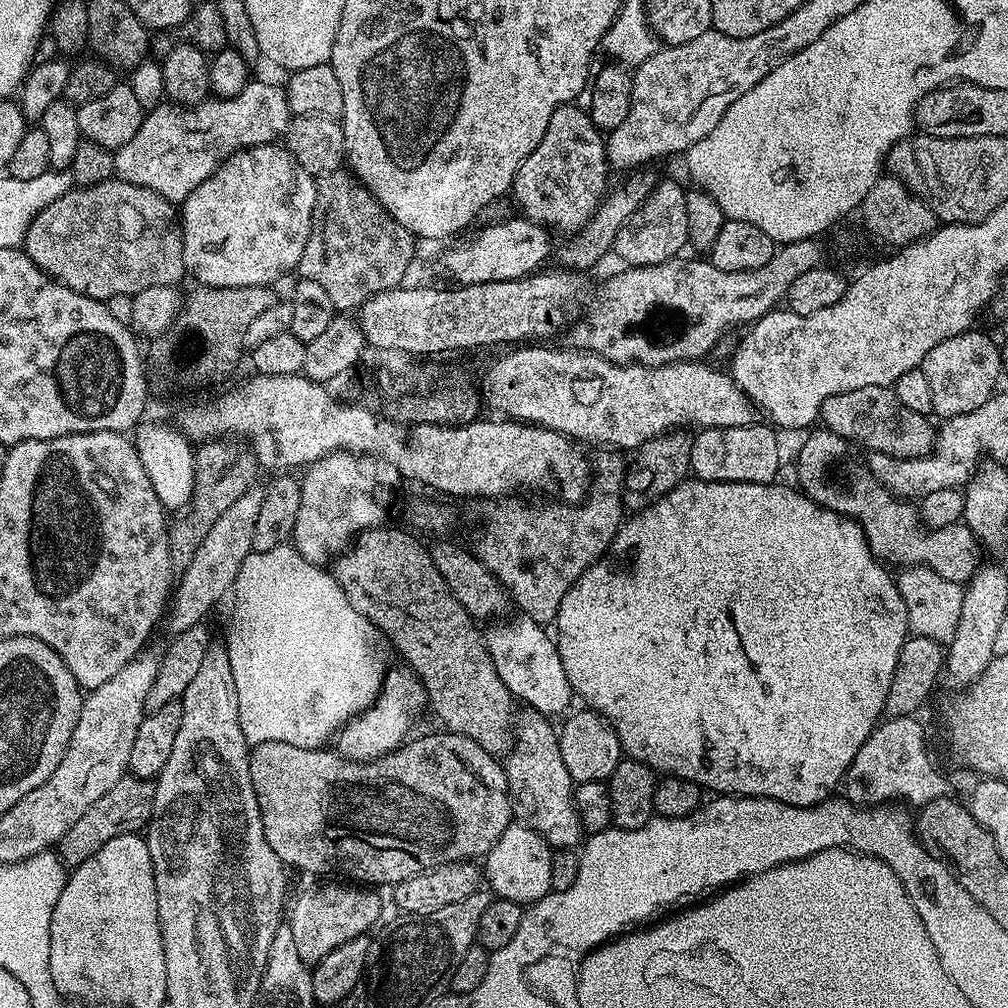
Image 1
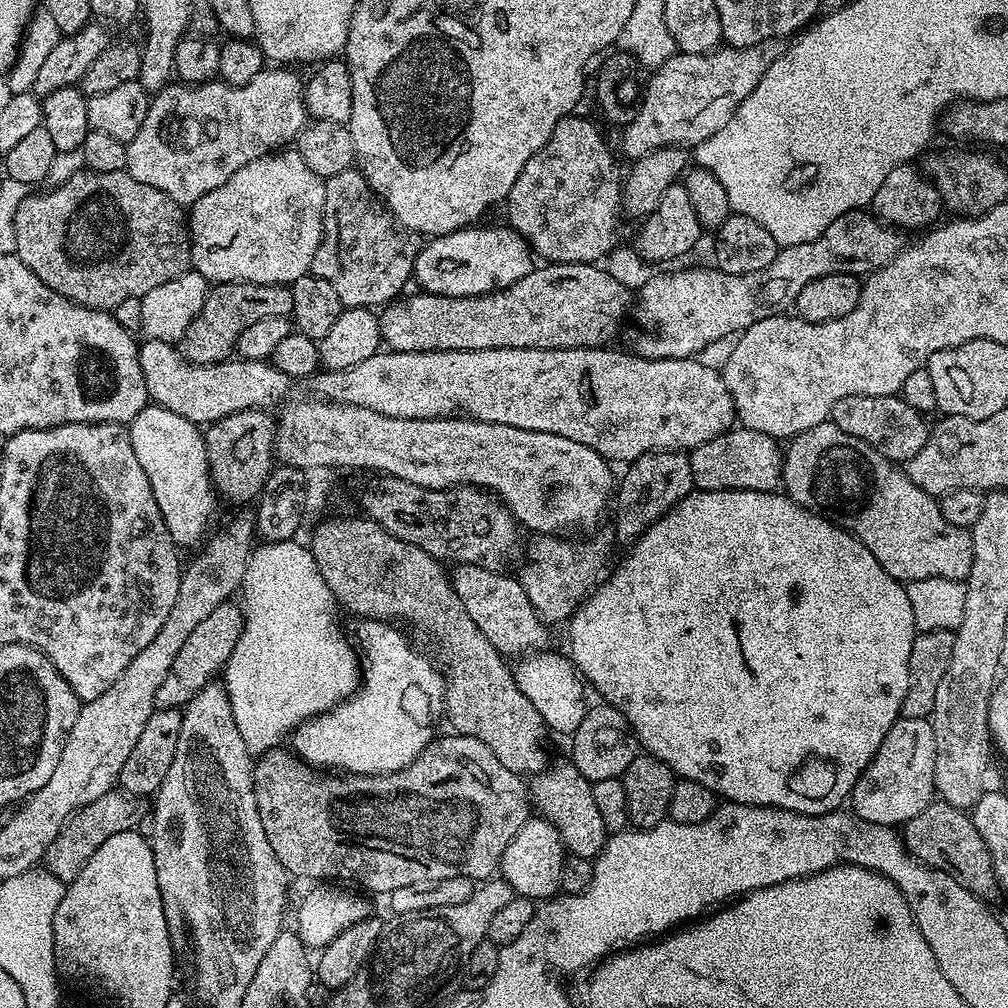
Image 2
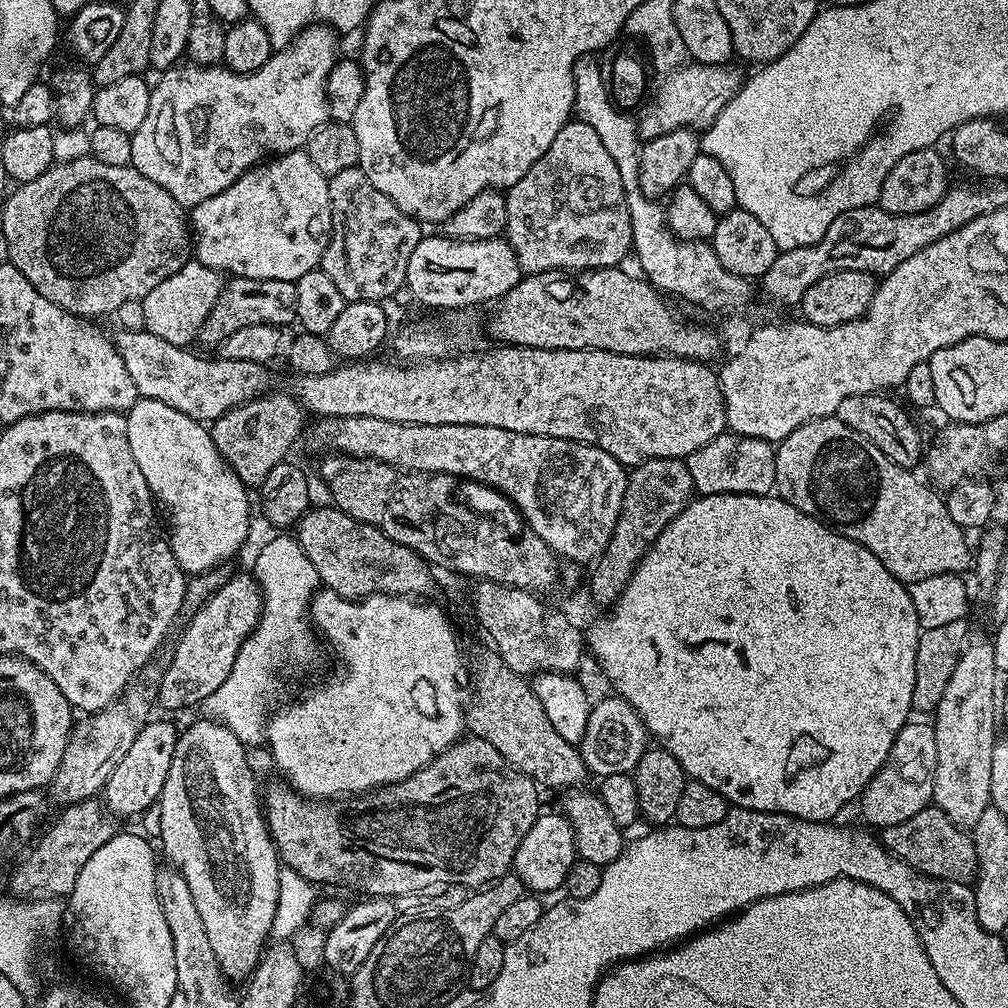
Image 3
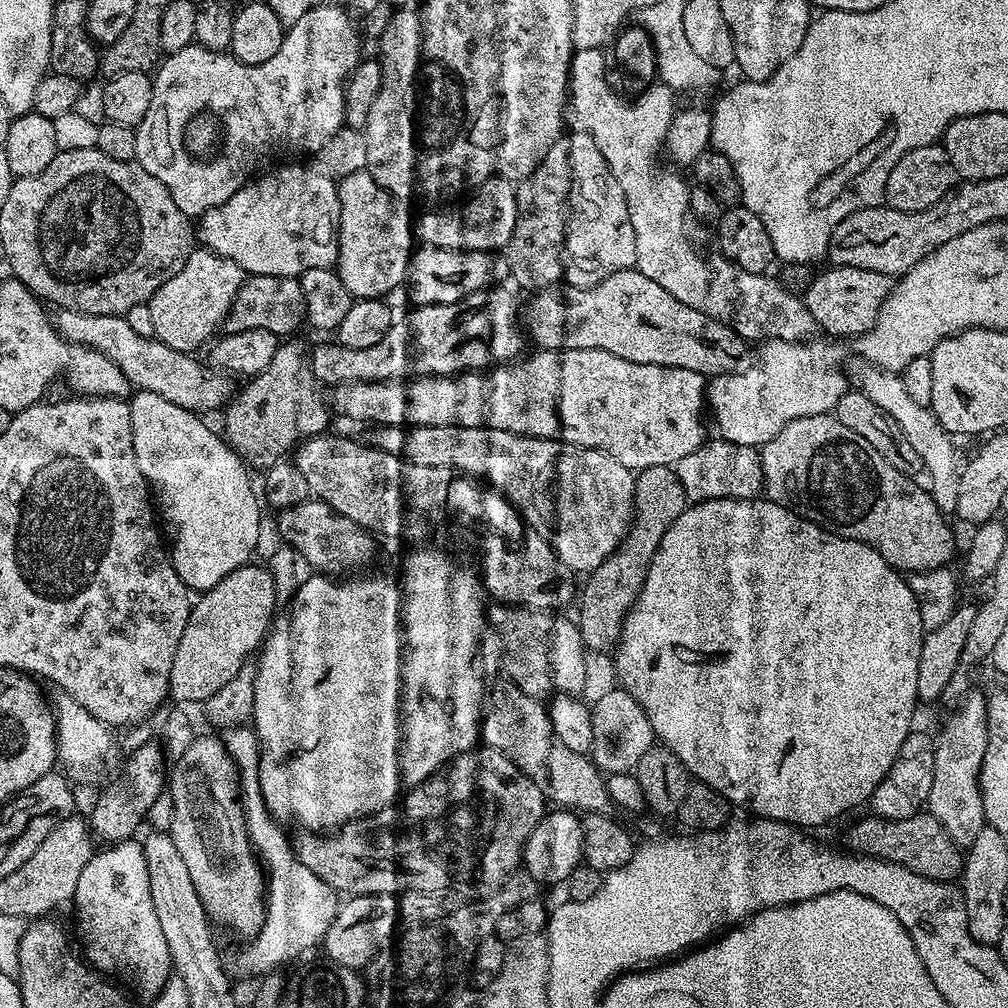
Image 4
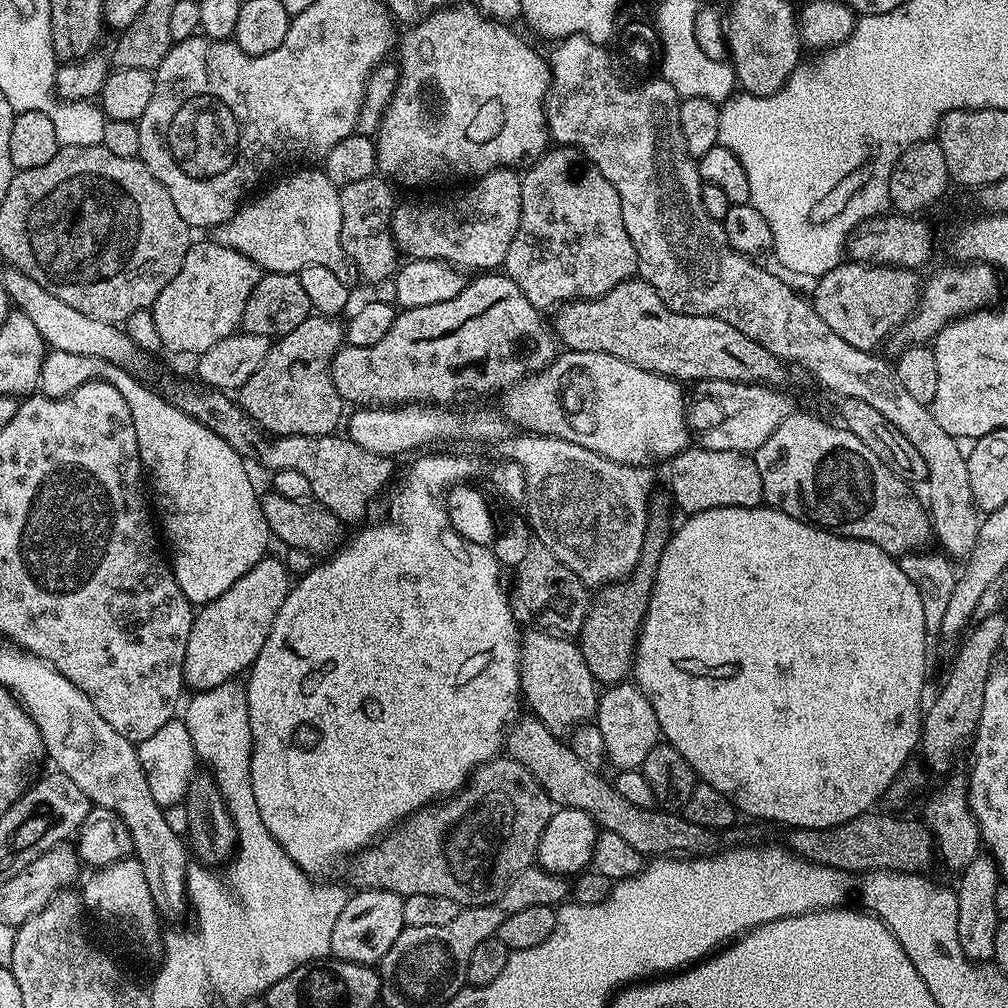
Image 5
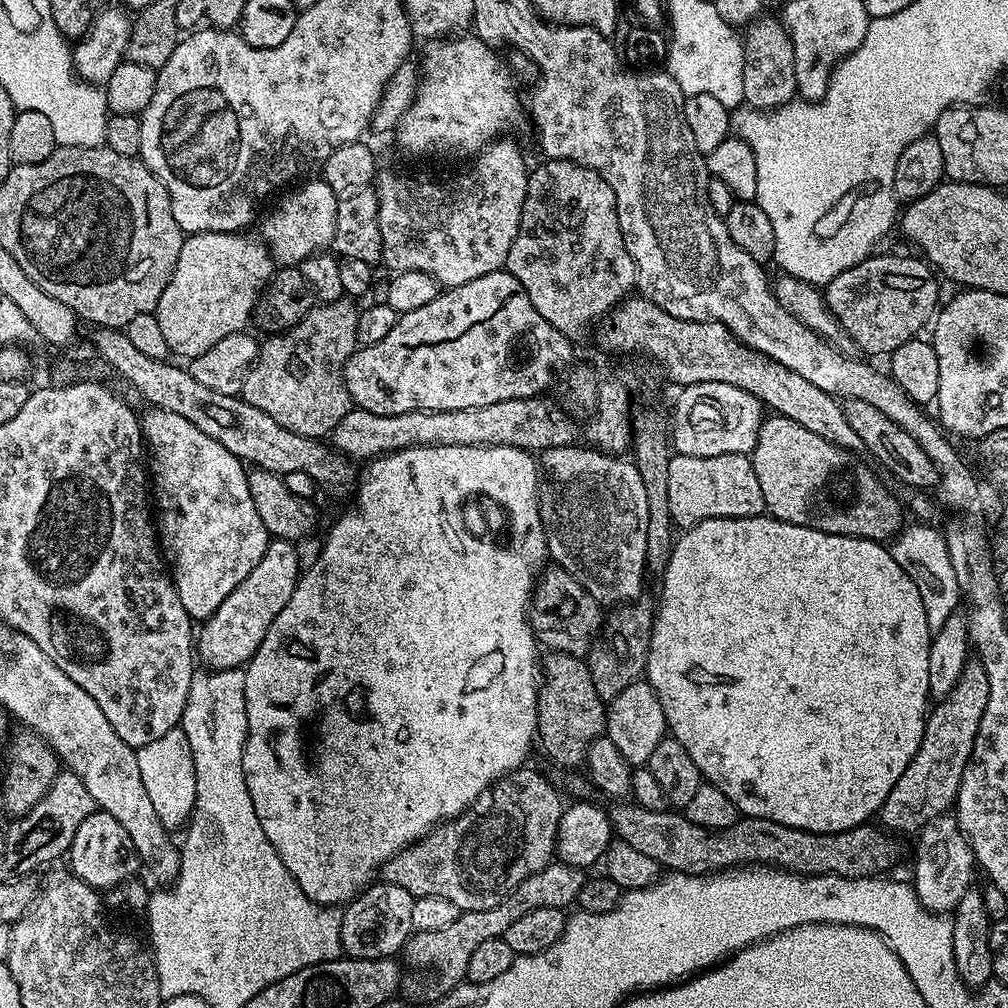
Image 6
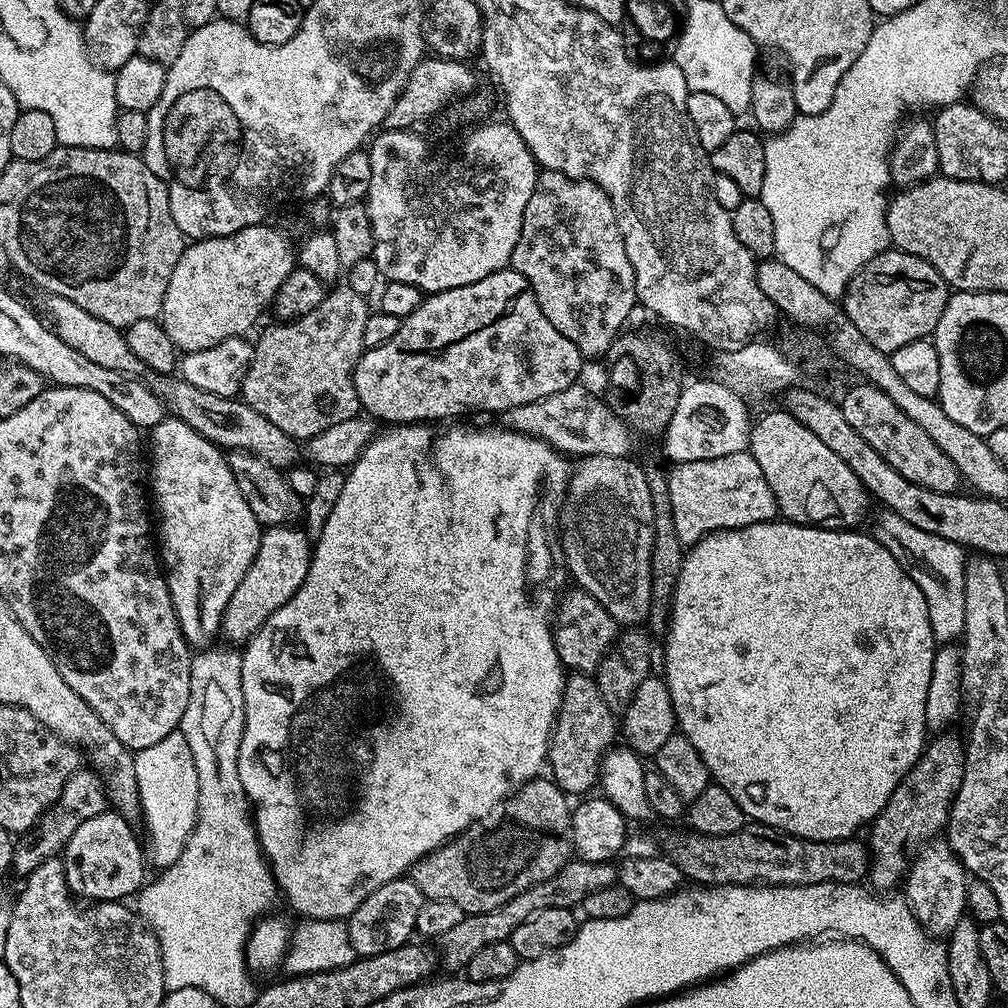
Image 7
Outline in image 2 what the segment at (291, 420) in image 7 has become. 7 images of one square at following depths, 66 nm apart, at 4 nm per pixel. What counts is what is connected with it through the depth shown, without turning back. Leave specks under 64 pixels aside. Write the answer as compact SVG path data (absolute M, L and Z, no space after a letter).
M251 408L245 412L235 412L221 420L215 420L213 424L203 429L204 445L206 446L206 458L212 475L212 486L216 490L217 497L221 501L233 500L240 506L248 506L259 497L264 483L274 467L274 445L277 438L278 424L275 419L268 417L267 411Z

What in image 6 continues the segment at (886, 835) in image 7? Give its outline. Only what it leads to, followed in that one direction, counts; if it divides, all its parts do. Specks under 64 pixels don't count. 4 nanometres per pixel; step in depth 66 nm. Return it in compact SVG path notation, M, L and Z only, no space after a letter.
M969 658L957 685L936 704L937 708L935 705L929 711L924 721L922 742L914 758L910 758L910 766L902 770L902 778L883 803L878 816L889 831L917 833L955 805L962 774L966 770L966 762L970 762L974 738L978 738L978 726L982 722L982 714L986 714L989 698L990 678L986 678L986 670L979 658Z

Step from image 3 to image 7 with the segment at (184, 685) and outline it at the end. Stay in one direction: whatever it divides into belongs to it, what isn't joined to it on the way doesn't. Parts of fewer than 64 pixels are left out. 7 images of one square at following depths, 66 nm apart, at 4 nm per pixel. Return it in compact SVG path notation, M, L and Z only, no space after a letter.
M268 526L260 533L258 554L254 554L254 562L250 562L250 570L238 582L238 590L230 598L224 611L224 620L220 623L220 632L228 640L233 640L236 646L251 640L255 632L268 621L270 614L290 598L306 582L306 574L312 562L313 541L308 540L304 532L299 532L296 526Z

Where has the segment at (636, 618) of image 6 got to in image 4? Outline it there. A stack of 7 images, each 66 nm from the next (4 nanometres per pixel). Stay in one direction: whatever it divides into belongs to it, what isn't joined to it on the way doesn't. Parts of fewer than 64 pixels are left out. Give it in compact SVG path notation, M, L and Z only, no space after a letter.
M650 466L639 469L634 490L636 515L632 518L632 531L619 552L606 558L606 562L602 562L602 566L598 566L593 572L587 573L585 580L588 581L585 584L583 581L582 591L578 596L578 623L582 642L589 653L611 653L619 645L624 620L646 582L646 574L650 570L654 554L658 554L662 536L666 534L666 530L670 530L670 526L674 526L674 522L684 513L689 503L675 467Z

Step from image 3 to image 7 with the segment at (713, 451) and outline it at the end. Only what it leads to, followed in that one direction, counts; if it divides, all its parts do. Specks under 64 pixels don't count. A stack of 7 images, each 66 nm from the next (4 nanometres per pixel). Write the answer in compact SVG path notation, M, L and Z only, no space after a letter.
M745 450L738 454L726 454L726 458L706 458L702 462L682 462L668 472L670 486L670 510L674 514L674 530L678 530L680 543L691 546L712 532L725 532L735 528L745 528L775 520L778 516L774 490L766 482L766 474L754 462L751 452Z

